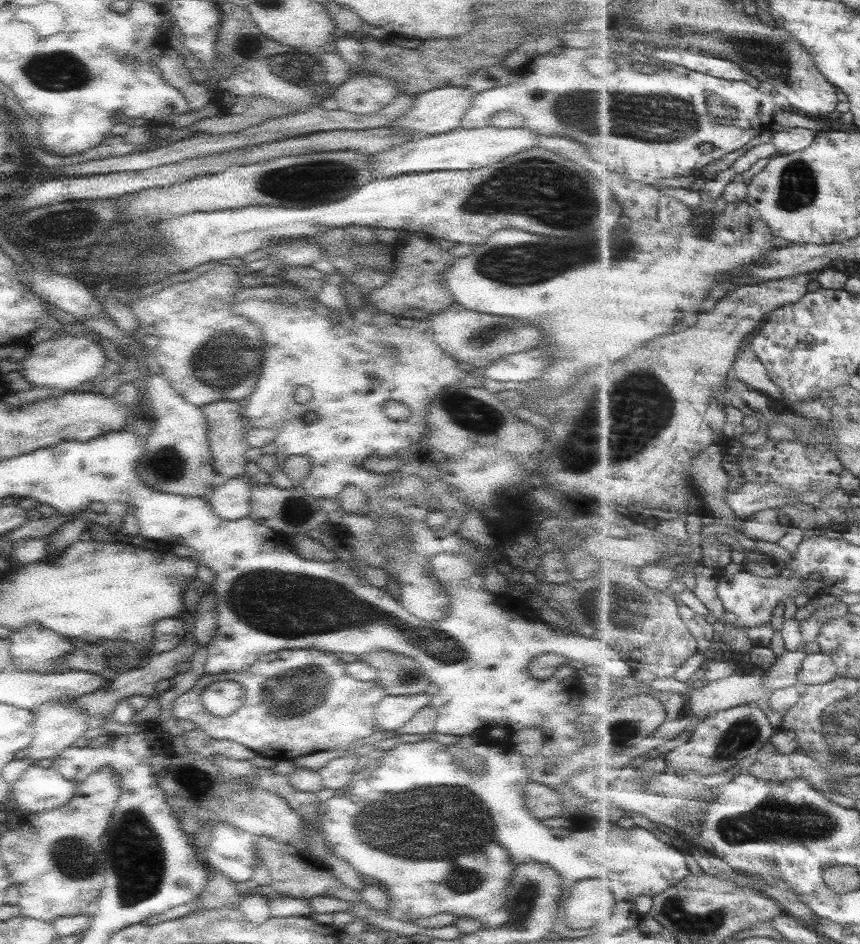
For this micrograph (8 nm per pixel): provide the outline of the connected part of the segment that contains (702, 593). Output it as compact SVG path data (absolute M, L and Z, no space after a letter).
M703 564L697 565L696 570L697 585L694 593L710 612L713 613L713 616L717 620L724 619L727 608L719 597L719 580L716 578L716 570L706 567Z

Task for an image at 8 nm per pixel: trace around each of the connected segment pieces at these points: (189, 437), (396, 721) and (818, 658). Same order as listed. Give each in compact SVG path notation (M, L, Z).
M163 373L147 379L144 389L156 424L147 437L146 454L140 458L138 475L144 484L160 492L208 498L216 489L213 484L217 473L212 468L208 422L203 408L186 402Z
M422 694L390 696L386 695L379 702L375 717L379 729L397 731L404 726L417 712L429 705L432 695Z
M824 652L809 654L800 671L802 685L822 685L839 678L838 664Z

